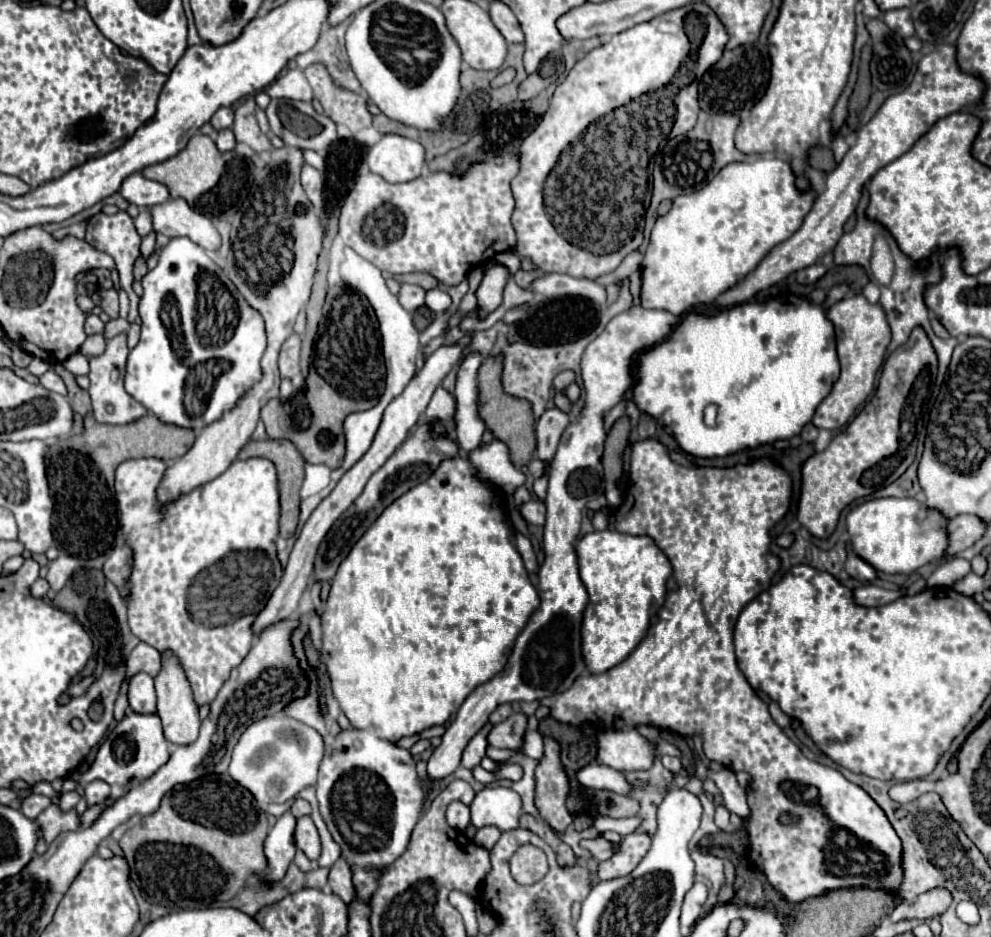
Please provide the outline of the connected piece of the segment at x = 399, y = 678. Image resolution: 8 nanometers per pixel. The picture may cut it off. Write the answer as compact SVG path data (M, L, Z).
M461 456L453 460L445 460L433 476L411 488L399 500L395 500L385 512L375 520L375 524L363 534L363 538L351 548L349 556L341 562L329 590L329 598L325 602L325 612L321 616L323 622L323 646L321 654L327 664L327 674L331 680L331 692L339 702L341 710L349 718L351 726L357 730L367 730L385 738L389 742L397 742L403 736L419 734L425 728L445 724L451 714L459 710L463 700L479 686L489 682L497 672L503 670L507 662L507 652L513 646L517 634L523 630L525 622L539 606L539 594L529 582L529 572L523 566L523 560L515 548L515 532L505 518L505 512L495 504L499 492L479 480L473 474L473 466L469 460Z

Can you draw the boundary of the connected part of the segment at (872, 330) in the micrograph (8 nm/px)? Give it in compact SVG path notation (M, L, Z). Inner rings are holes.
M855 294L851 298L839 300L827 308L827 318L835 326L835 340L837 340L837 356L841 364L841 374L837 382L833 384L831 394L819 404L813 424L817 428L825 430L841 430L847 426L855 410L867 400L867 396L873 390L875 374L883 364L887 344L891 340L889 324L885 318L885 312L877 304L869 304L865 296ZM873 378L873 382L871 382Z

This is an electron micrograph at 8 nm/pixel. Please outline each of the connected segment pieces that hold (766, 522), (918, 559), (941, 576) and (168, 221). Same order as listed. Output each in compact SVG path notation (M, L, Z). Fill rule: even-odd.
M641 440L631 444L631 488L629 494L625 496L623 504L619 508L611 508L611 522L613 526L623 532L623 534L631 534L631 536L649 536L655 540L655 544L665 552L665 556L669 558L671 566L673 566L673 576L677 580L677 590L669 592L665 598L665 604L659 610L659 620L657 624L653 624L647 630L647 636L641 640L641 644L617 666L609 668L603 674L587 674L577 678L577 682L573 682L573 686L561 694L543 698L541 702L545 706L551 708L551 716L555 716L561 722L567 724L575 724L579 726L585 720L597 722L601 728L635 728L639 724L651 724L657 726L661 730L673 730L681 736L689 736L695 732L701 732L703 736L703 750L705 756L709 760L721 762L725 768L733 770L733 772L749 772L753 776L753 782L747 788L747 802L751 806L751 814L749 820L745 820L745 828L749 832L749 842L751 842L751 860L755 862L755 866L765 874L765 878L769 880L769 884L787 900L787 902L803 902L805 898L817 898L821 894L827 894L829 890L841 890L841 888L871 888L871 890L885 890L891 894L897 894L901 890L901 878L903 878L903 870L901 870L901 838L897 838L897 832L893 830L889 818L885 818L885 812L881 810L881 806L877 806L877 802L873 802L873 798L869 798L869 794L865 790L861 790L857 784L849 782L841 772L823 766L819 762L813 762L809 758L805 758L801 754L801 750L781 732L781 728L771 720L769 716L768 705L755 694L755 690L749 686L749 682L745 680L743 672L737 666L735 660L735 650L733 650L733 626L737 622L739 612L743 610L743 606L747 602L751 602L759 590L767 590L771 584L773 574L779 570L779 560L775 556L769 554L769 530L785 516L787 508L791 502L791 478L785 474L785 470L781 470L779 466L775 466L769 460L759 460L747 466L735 466L735 468L685 468L675 464L665 446L659 444L657 440ZM781 814L793 814L795 822L793 824L785 824L781 822Z
M873 498L855 506L847 516L847 532L855 554L887 574L909 574L941 558L947 548L943 526L945 518L915 498Z
M949 558L943 564L937 564L937 568L933 570L933 574L927 580L927 586L953 586L953 582L961 580L965 574L971 572L971 564L969 560L963 558Z
M173 198L147 210L153 220L153 230L159 234L169 238L185 236L209 252L215 252L221 244L213 222L207 216L191 210L183 198Z

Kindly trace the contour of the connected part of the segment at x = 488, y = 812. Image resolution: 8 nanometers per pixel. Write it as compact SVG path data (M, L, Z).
M487 786L475 794L471 802L471 824L475 828L493 824L499 830L513 830L519 826L521 798L505 786Z

